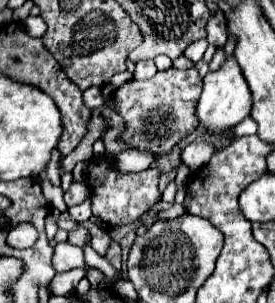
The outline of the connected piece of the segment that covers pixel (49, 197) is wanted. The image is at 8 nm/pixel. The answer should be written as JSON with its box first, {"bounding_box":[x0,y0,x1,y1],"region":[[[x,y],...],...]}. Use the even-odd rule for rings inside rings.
{"bounding_box":[40,178,68,212],"region":[[[47,178],[43,179],[40,184],[43,196],[46,198],[48,204],[53,208],[60,210],[60,212],[68,210],[68,207],[64,202],[64,191],[61,187],[53,187]]]}

